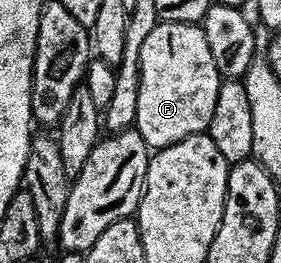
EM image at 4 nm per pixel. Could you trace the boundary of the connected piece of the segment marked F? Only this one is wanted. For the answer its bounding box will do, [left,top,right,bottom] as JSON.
[135,21,222,151]

